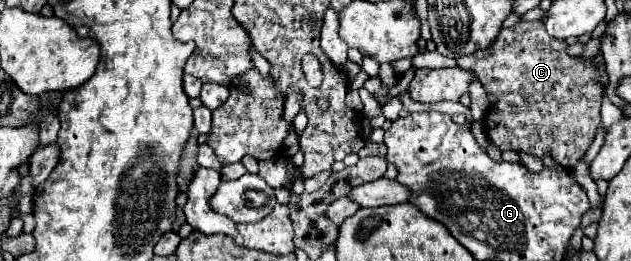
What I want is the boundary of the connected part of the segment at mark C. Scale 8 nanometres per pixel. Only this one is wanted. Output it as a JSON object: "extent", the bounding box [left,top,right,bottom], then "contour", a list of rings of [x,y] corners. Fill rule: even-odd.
{"extent":[458,21,604,169],"contour":[[[520,21],[510,29],[502,29],[488,49],[458,59],[460,67],[478,75],[486,92],[498,97],[498,103],[491,106],[483,121],[488,138],[501,151],[524,151],[534,157],[552,155],[556,163],[568,169],[572,169],[588,151],[600,123],[600,103],[604,93],[602,85],[596,81],[596,69],[592,61],[570,57],[566,53],[566,47],[568,45],[564,41],[554,39],[546,33],[542,21]]]}

